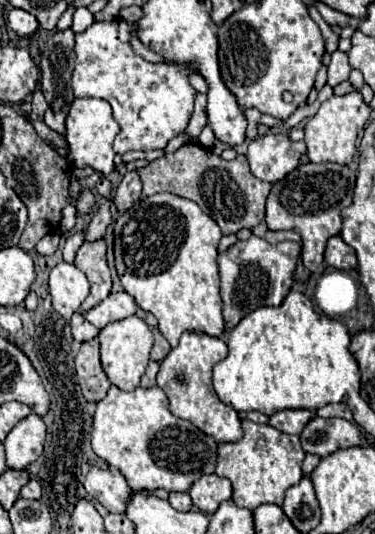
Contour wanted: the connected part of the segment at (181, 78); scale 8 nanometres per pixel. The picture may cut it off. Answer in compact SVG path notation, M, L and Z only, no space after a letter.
M113 18L109 22L93 22L85 32L75 34L75 68L73 68L73 94L75 98L103 98L113 108L113 118L121 126L119 136L115 138L115 152L125 154L131 150L159 150L165 148L167 142L181 134L193 112L195 102L195 88L189 82L189 74L197 72L191 64L185 62L161 62L153 64L137 56L131 48L131 32L139 28L133 22L127 22L123 18Z

